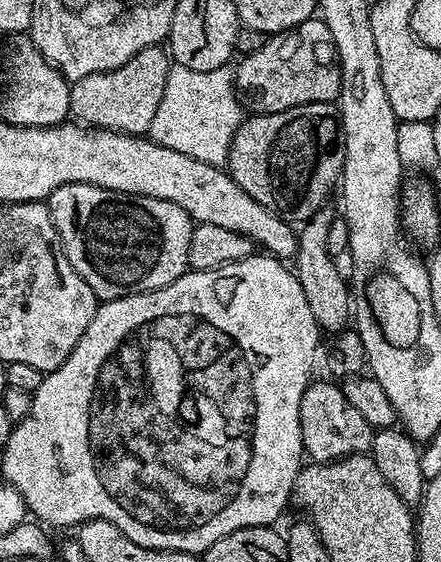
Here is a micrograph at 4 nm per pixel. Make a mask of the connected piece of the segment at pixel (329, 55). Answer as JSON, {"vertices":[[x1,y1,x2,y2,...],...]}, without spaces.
{"vertices":[[311,19,300,23,297,29,267,36,260,51,247,53,241,60,236,68,236,88,245,108,254,115,288,111,288,107,317,101,334,103,342,89,332,31,328,31,321,19]]}

